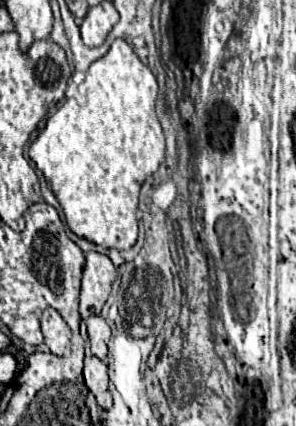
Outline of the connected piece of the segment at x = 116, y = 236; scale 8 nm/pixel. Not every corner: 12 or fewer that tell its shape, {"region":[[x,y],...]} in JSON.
{"region":[[117,38],[31,144],[69,230],[137,242],[165,158],[157,78]]}

